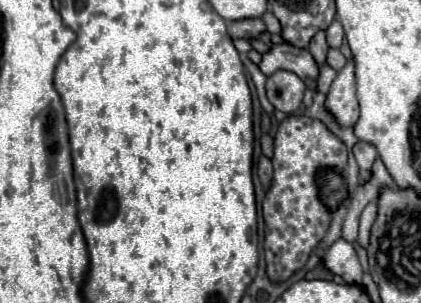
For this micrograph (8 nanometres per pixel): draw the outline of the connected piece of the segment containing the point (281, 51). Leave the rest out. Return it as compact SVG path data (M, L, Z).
M291 44L273 46L271 52L263 54L259 68L265 76L271 76L277 70L291 70L303 80L315 80L319 76L319 64L311 56L311 52L307 48L295 48Z

